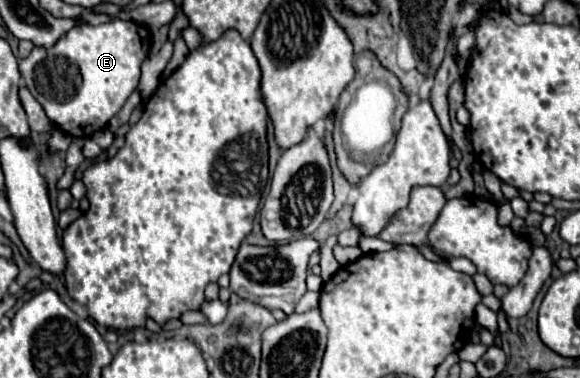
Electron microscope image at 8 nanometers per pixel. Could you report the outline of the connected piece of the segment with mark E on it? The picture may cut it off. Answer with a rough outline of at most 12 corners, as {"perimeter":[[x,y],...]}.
{"perimeter":[[81,23],[19,73],[73,137],[105,127],[139,83],[149,33]]}

